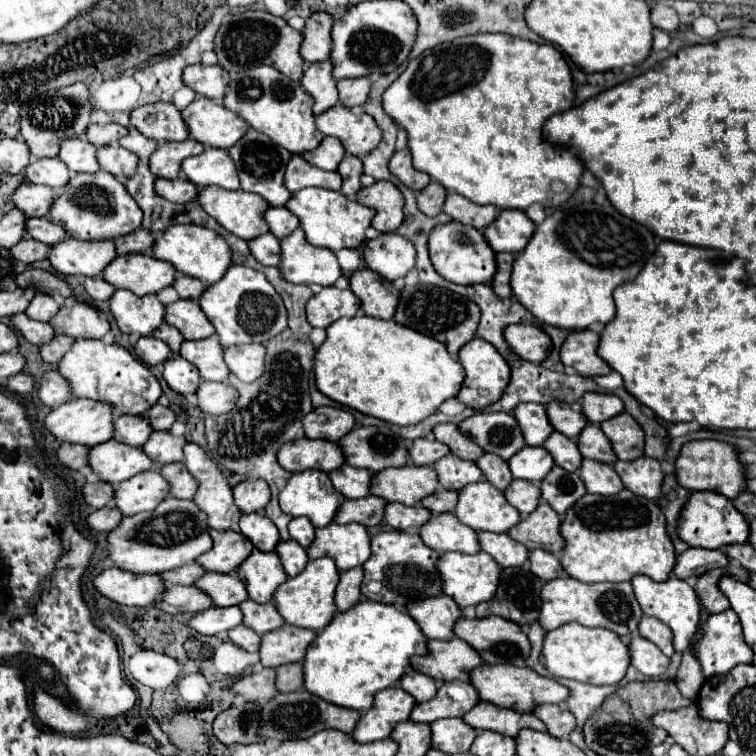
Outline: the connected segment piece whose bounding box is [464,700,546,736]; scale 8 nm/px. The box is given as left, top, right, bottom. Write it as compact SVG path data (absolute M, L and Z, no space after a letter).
M484 700L478 702L466 716L464 720L478 730L494 730L502 732L506 736L518 736L520 730L532 728L546 732L546 726L534 716L534 714L520 714L508 708L500 708L494 704L486 704Z

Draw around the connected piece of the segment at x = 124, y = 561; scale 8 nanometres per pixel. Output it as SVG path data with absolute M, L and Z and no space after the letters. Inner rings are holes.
M168 496L152 512L142 512L122 520L118 528L108 534L110 558L118 568L136 574L156 574L180 568L182 564L194 562L202 552L212 546L208 534L206 512L202 512L192 500L174 500Z

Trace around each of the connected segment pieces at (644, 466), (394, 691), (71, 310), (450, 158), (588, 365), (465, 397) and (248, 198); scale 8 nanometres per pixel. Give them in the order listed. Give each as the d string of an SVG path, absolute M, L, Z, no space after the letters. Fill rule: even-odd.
M638 458L632 462L616 462L614 464L618 476L622 478L624 486L634 492L636 496L646 496L648 500L658 500L662 496L662 480L664 472L660 468L660 462L654 458Z
M400 686L384 688L374 696L374 706L362 714L358 728L352 732L354 740L366 744L390 736L398 722L410 718L414 706L416 700L408 692L402 692Z
M66 298L60 312L50 320L56 334L66 334L72 338L102 338L110 330L106 314L98 308L78 302L76 298Z
M474 34L474 36L462 36L458 40L452 40L452 42L436 46L436 48L430 48L424 54L420 54L418 58L410 60L406 72L402 72L400 78L392 82L392 86L384 92L382 100L384 100L384 110L394 118L396 124L402 124L406 128L406 132L408 132L408 148L412 152L412 164L414 164L414 168L430 174L446 190L454 190L454 192L466 196L468 200L472 200L476 204L494 204L498 208L526 210L530 204L540 202L546 208L558 208L570 196L574 196L576 190L580 188L580 178L584 174L582 160L576 156L576 152L572 148L554 146L554 144L544 140L544 122L552 114L570 110L574 106L574 102L576 102L572 72L570 72L566 60L562 58L562 54L554 46L550 46L550 44L534 44L534 42L528 42L528 40L522 40L522 38L514 38L510 34ZM560 184L564 184L564 190L558 190Z
M592 330L572 332L562 344L560 358L566 366L572 366L582 376L610 374L612 368L598 356L598 344L600 344L600 334Z
M482 338L470 340L458 352L458 358L466 370L466 378L464 378L464 384L456 398L474 410L482 410L482 408L494 404L494 400L498 400L498 396L502 396L502 392L506 390L506 384L510 382L510 366L506 364L506 360L502 360L502 356L498 356L498 352L494 352L494 348L490 348L490 344L486 344L486 340L482 340Z
M206 186L198 194L198 202L234 236L252 240L270 232L270 228L266 228L266 220L262 220L262 212L266 212L270 206L266 200L262 200L262 196L254 196L252 192L248 194L242 190Z

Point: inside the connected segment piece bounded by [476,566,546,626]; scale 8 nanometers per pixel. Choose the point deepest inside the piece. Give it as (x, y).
(518, 596)

